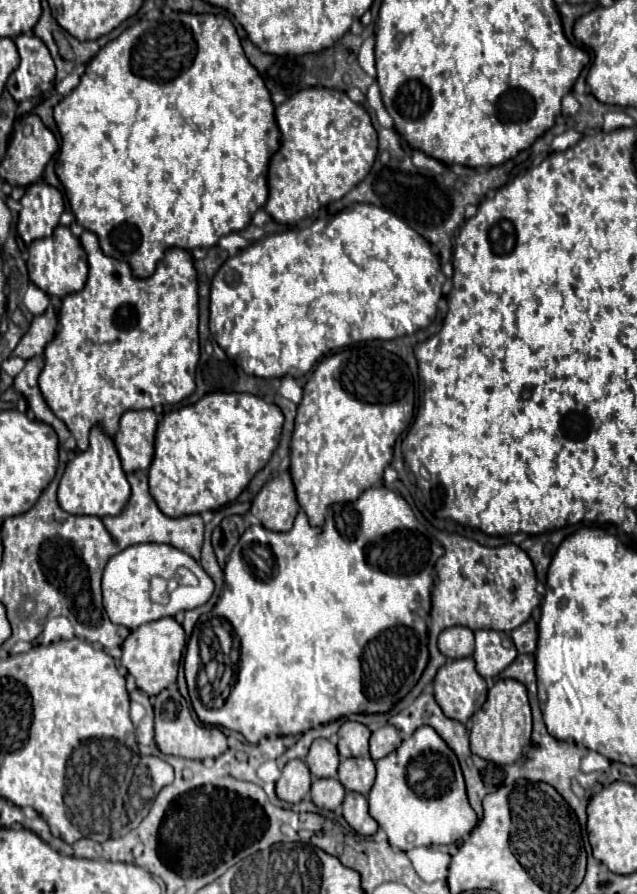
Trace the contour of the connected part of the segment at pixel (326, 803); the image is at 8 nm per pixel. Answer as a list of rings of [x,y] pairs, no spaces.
[[[315,778],[311,784],[311,798],[319,808],[337,810],[345,798],[345,788],[337,778]]]

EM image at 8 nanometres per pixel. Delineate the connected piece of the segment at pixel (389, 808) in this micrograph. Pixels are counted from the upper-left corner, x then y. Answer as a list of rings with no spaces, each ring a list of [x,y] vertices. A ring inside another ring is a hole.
[[[431,726],[417,728],[395,752],[375,764],[377,778],[369,792],[369,814],[387,832],[391,846],[407,852],[415,846],[451,844],[477,824],[477,814],[467,802],[459,762]]]

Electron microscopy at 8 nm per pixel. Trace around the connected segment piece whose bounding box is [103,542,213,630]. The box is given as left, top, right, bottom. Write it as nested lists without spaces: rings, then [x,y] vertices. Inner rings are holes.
[[[155,542],[133,544],[129,548],[125,548],[123,552],[119,552],[117,556],[113,556],[103,572],[103,606],[105,606],[105,610],[109,608],[107,616],[111,618],[111,622],[133,630],[133,628],[139,628],[141,624],[171,616],[175,612],[175,610],[171,610],[171,606],[155,604],[149,598],[149,582],[157,576],[165,578],[165,580],[181,576],[183,584],[179,584],[177,588],[203,584],[203,590],[201,588],[197,590],[197,604],[189,604],[191,608],[205,604],[213,594],[213,580],[207,576],[207,572],[203,570],[200,563],[193,560],[189,554],[185,554],[183,550],[177,550],[169,544],[155,544]],[[187,580],[193,580],[193,582],[187,582]]]

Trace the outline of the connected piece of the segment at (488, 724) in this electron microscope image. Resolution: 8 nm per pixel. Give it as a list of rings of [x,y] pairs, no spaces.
[[[497,680],[489,690],[483,708],[473,716],[471,752],[495,764],[513,764],[521,758],[523,746],[531,738],[531,708],[527,688],[517,680]]]

